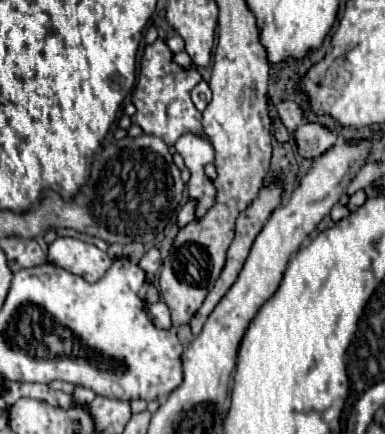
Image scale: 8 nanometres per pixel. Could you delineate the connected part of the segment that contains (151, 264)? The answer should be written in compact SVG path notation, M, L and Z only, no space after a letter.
M150 247L146 253L144 253L144 257L140 259L140 263L138 263L146 273L156 273L158 269L160 269L160 265L162 265L162 259L160 259L160 251L156 249L156 247Z

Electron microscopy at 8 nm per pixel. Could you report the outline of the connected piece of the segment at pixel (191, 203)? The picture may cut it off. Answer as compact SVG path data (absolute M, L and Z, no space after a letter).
M188 199L186 205L178 213L178 227L184 227L186 223L190 223L194 219L194 215L196 215L196 201Z

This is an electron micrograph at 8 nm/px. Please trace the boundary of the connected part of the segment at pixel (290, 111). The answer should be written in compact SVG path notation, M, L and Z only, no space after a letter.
M284 101L284 103L280 103L276 109L278 109L278 115L280 115L284 127L288 129L288 133L294 133L296 127L304 123L302 109L300 109L296 103L292 103L292 101Z

